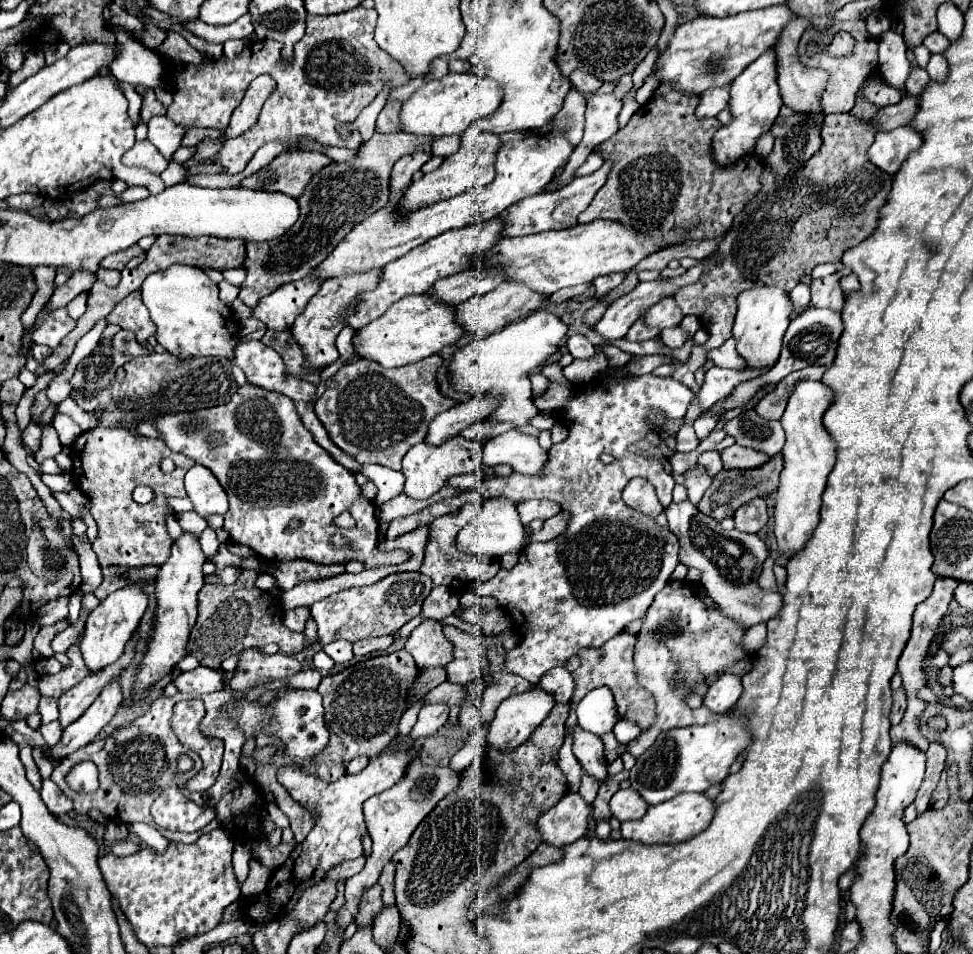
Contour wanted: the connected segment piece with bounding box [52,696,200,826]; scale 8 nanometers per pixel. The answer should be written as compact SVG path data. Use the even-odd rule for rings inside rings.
M160 696L156 700L152 700L146 708L146 712L138 718L134 718L132 722L128 722L126 726L120 726L116 728L106 740L104 740L104 746L102 746L102 740L100 742L92 742L88 744L86 748L78 750L76 754L70 754L66 756L66 760L60 760L56 766L54 766L54 772L52 772L52 780L60 786L60 790L64 794L68 794L70 800L74 800L74 810L78 814L86 814L88 810L100 810L110 822L120 822L120 824L134 824L134 822L144 822L144 824L154 824L152 820L152 814L150 814L150 806L152 802L156 800L156 796L160 796L160 792L164 788L168 788L168 784L182 784L182 780L194 776L198 770L200 770L200 764L196 762L196 754L188 748L184 748L178 738L174 736L168 720L170 720L170 714L172 714L172 706L178 702L178 696ZM180 756L188 756L196 766L190 768L188 772L178 772L178 760ZM80 760L92 760L96 766L98 766L98 778L100 778L100 788L94 792L94 794L78 794L78 796L72 796L70 792L66 792L66 782L64 782L64 776L66 772Z

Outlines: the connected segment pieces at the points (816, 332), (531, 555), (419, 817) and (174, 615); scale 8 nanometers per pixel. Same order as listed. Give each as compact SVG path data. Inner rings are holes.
M812 308L812 310L806 310L802 312L800 316L796 316L792 322L790 322L790 328L786 330L786 336L784 336L784 344L782 344L782 354L778 358L778 362L774 364L774 368L770 368L764 376L760 378L754 378L754 380L748 380L748 382L742 382L736 386L736 390L732 392L732 396L728 396L726 404L724 404L724 410L718 414L718 416L710 416L710 414L702 414L700 418L694 420L694 430L696 430L696 436L698 440L704 440L716 426L718 418L732 410L732 408L738 408L738 406L744 406L748 404L748 400L756 394L758 388L762 388L764 384L778 384L782 378L786 378L790 372L794 370L800 370L804 366L830 366L832 360L834 360L834 354L836 354L836 348L838 348L838 338L842 336L842 318L840 318L840 312L832 312L832 310L826 310L826 308Z
M653 374L626 378L614 382L608 378L598 378L588 384L560 384L552 382L544 394L534 398L534 406L540 412L550 412L556 422L568 428L568 438L560 444L554 444L548 452L548 462L540 476L510 474L506 478L486 476L478 484L480 496L508 496L510 500L552 500L562 506L562 512L568 514L566 532L556 536L550 542L532 542L520 554L518 564L512 570L500 570L494 578L478 586L478 596L492 596L500 602L502 608L508 608L508 616L516 626L522 626L522 642L518 642L504 656L504 670L526 678L530 684L538 684L540 676L556 666L564 666L566 660L578 654L582 648L598 648L612 636L620 634L632 620L638 620L646 614L654 596L668 584L670 574L680 564L678 560L678 540L672 530L660 526L654 518L628 508L620 492L636 476L642 476L652 482L656 488L658 500L662 506L672 502L672 476L662 464L660 448L648 448L636 452L636 442L644 440L652 428L648 424L648 412L658 410L666 418L684 418L688 404L694 394L688 386L680 384L672 377L658 377ZM600 454L612 454L612 464L600 464Z
M418 758L408 766L404 778L394 784L392 788L384 790L382 794L372 796L370 800L366 800L364 804L364 816L366 816L366 826L368 826L368 834L372 838L372 856L366 860L366 866L362 868L360 874L352 876L346 882L346 890L344 890L344 906L338 910L340 912L340 924L348 926L350 922L354 922L362 894L372 888L372 884L378 882L378 876L384 868L386 862L390 862L390 858L394 856L396 850L404 848L408 838L412 836L412 832L416 830L416 826L424 820L424 816L454 788L458 786L458 772L446 768L446 766L426 766L422 764Z
M182 532L182 536L176 538L172 544L172 556L158 572L156 622L154 622L154 630L152 630L152 640L146 648L146 656L142 658L142 664L140 664L136 680L134 680L136 694L146 692L154 682L158 682L162 676L166 676L182 656L186 656L184 646L188 640L188 632L192 630L192 626L196 622L198 592L204 586L204 574L202 574L204 562L206 562L206 558L200 548L198 536Z

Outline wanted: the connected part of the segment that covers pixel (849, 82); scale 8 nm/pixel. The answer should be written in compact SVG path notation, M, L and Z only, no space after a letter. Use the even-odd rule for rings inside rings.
M864 20L836 22L836 24L828 26L828 28L824 30L824 34L822 34L822 38L826 38L824 42L828 44L830 38L832 38L838 30L850 32L850 34L854 36L854 40L856 40L854 54L852 54L850 58L830 58L830 56L822 54L822 52L816 54L816 56L812 56L812 58L808 58L808 56L806 56L806 46L808 46L808 42L810 42L810 40L818 40L818 38L816 38L816 32L818 32L816 28L806 28L806 32L802 34L800 44L798 44L798 56L800 56L800 62L802 62L804 66L808 66L808 68L824 68L824 70L828 70L828 74L830 74L830 78L828 78L828 88L826 88L826 92L824 92L824 96L822 96L822 106L824 106L824 112L826 112L826 114L850 112L852 106L854 106L856 92L858 92L860 84L872 74L872 70L876 68L876 62L878 62L878 52L876 52L876 50L878 50L878 44L876 44L876 40L866 32L866 22L864 22Z

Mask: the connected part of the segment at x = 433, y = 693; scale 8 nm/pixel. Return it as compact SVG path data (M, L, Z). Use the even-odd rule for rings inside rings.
M440 684L436 686L434 690L430 690L424 700L428 704L460 704L464 698L468 696L468 690L464 686L458 686L458 684Z

